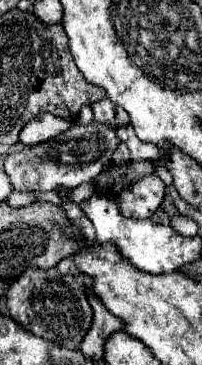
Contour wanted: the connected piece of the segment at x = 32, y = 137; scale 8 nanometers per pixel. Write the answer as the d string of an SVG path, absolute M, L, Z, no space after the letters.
M39 113L37 117L33 117L33 119L25 125L25 129L23 129L21 135L19 135L19 141L23 141L25 145L33 147L33 145L37 145L37 143L43 143L43 141L47 141L47 139L57 137L59 133L67 131L71 125L73 125L73 123L61 119L61 117L53 115L53 113Z

